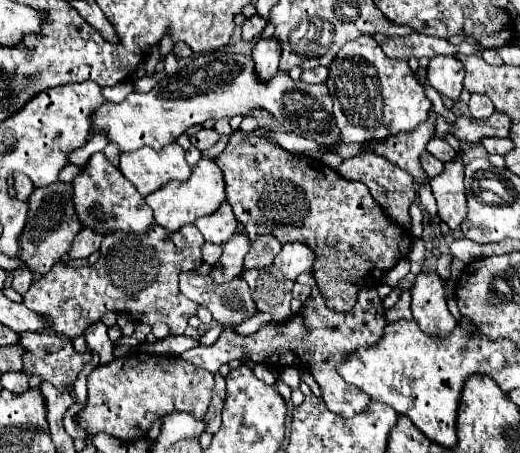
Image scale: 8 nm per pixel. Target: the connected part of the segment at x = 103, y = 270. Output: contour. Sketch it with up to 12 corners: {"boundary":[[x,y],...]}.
{"boundary":[[194,224],[108,234],[86,268],[58,262],[24,304],[84,334],[106,312],[184,334],[202,262]]}

